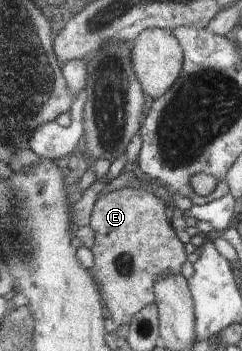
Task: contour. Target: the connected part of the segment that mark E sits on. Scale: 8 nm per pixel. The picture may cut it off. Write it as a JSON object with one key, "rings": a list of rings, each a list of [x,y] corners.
{"rings":[[[126,187],[101,195],[95,201],[89,225],[96,238],[90,248],[94,256],[94,265],[91,269],[95,270],[95,278],[102,290],[108,316],[117,327],[121,324],[129,325],[137,312],[154,302],[154,282],[158,281],[162,274],[181,273],[179,268],[188,255],[183,252],[183,244],[179,242],[175,230],[171,228],[165,216],[163,202],[157,198],[157,195],[153,196],[153,193],[145,190],[132,190]]]}

